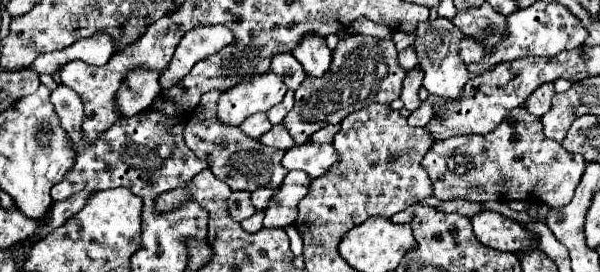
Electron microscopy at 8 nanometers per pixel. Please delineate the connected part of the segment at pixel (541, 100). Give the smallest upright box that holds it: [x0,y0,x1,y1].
[523,83,555,117]

